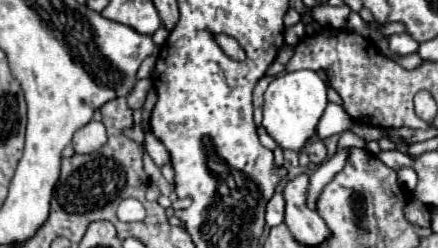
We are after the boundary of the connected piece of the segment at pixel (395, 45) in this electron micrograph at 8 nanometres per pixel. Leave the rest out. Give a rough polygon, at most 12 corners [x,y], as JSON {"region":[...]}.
{"region":[[410,33],[388,37],[390,49],[398,55],[408,55],[418,49]]}

